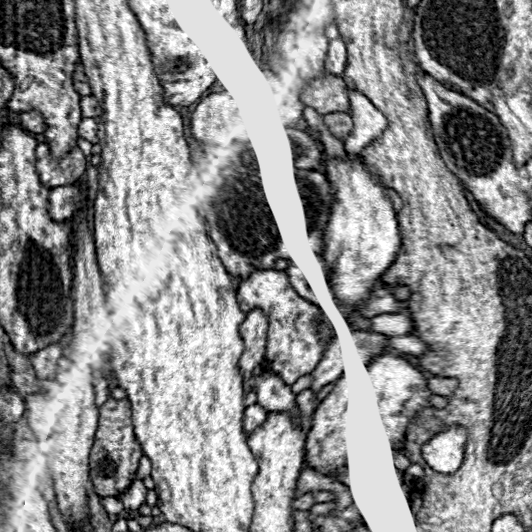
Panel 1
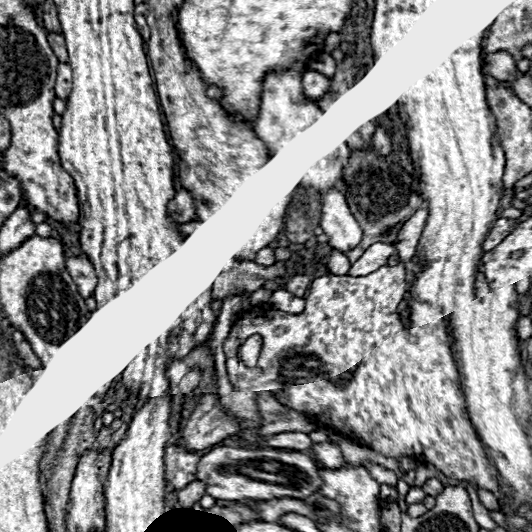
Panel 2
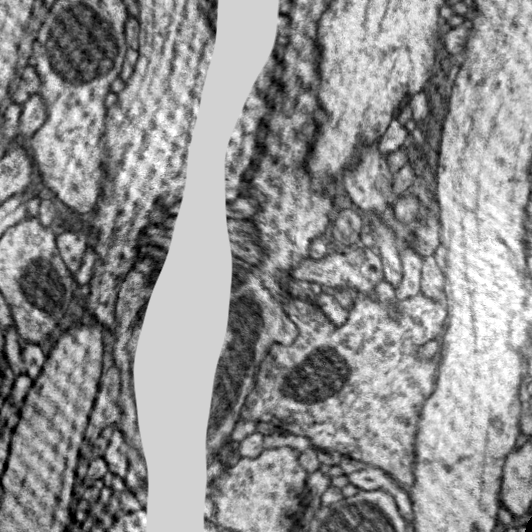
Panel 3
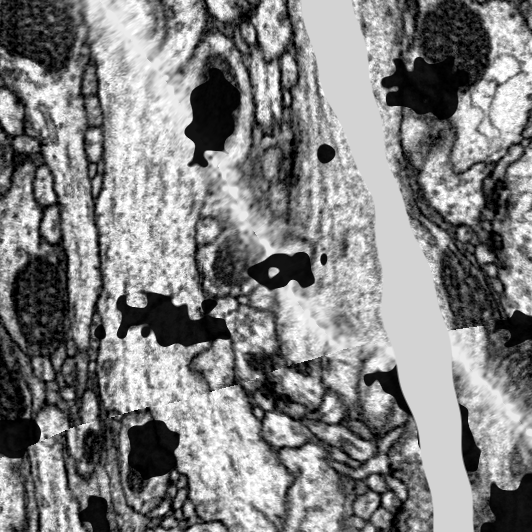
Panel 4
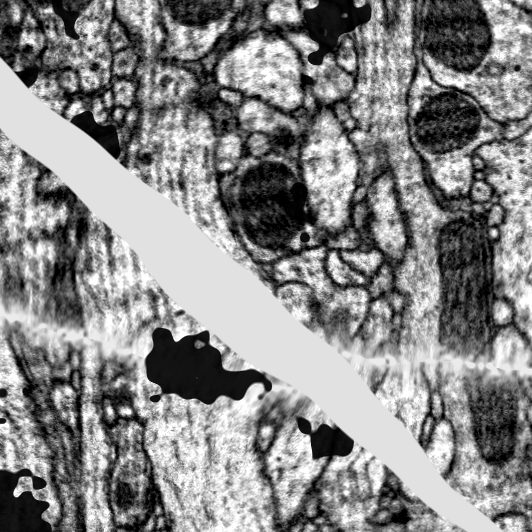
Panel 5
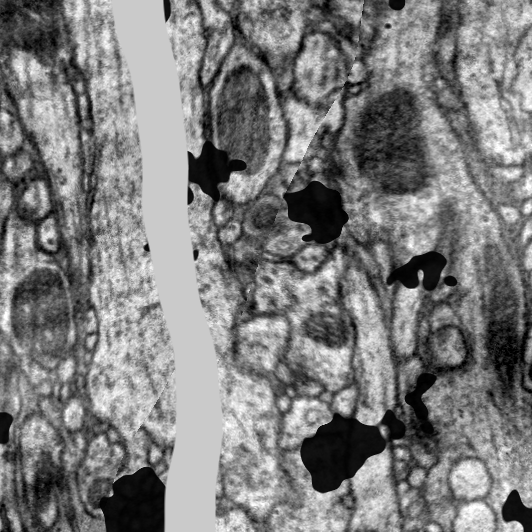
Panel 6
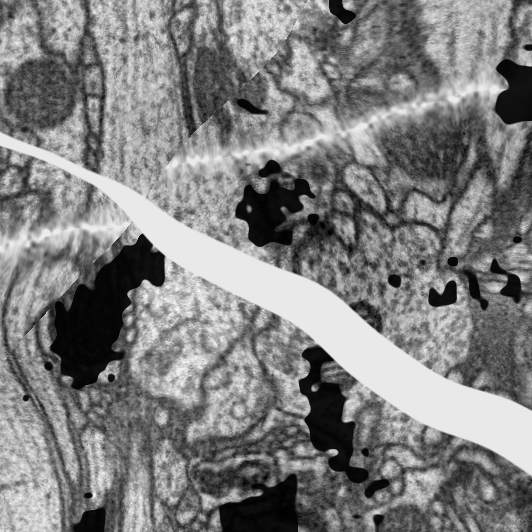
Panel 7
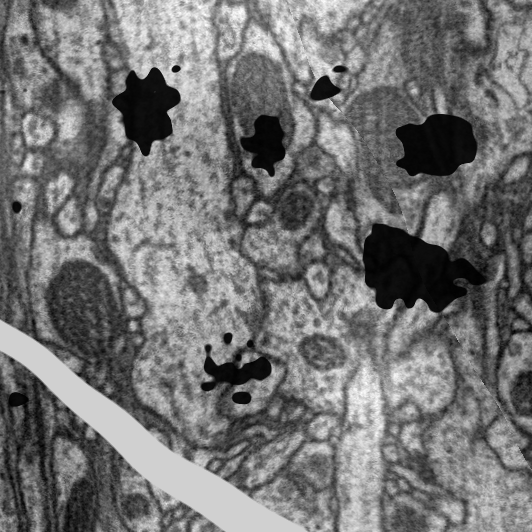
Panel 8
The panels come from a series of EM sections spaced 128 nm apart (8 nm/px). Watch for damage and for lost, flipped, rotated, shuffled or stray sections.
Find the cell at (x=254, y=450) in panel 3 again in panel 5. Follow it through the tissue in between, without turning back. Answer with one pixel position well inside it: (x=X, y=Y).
(x=380, y=326)

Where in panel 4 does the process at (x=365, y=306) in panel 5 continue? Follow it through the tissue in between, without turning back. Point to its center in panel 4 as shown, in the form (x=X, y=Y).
(x=258, y=362)

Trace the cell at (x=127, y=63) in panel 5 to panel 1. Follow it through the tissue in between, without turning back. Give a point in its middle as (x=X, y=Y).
(x=90, y=107)

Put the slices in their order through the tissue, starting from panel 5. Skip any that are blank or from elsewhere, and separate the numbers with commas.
5, 1, 4, 6, 8, 7, 2, 3

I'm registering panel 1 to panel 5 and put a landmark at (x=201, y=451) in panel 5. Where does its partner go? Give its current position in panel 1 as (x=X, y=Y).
(x=197, y=418)

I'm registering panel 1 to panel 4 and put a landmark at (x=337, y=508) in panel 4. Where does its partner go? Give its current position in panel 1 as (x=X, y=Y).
(x=290, y=501)

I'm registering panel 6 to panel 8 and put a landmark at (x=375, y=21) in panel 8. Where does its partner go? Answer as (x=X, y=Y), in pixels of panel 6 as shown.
(x=392, y=15)

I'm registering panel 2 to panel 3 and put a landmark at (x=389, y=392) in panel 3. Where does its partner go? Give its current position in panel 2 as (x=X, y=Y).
(x=402, y=358)

